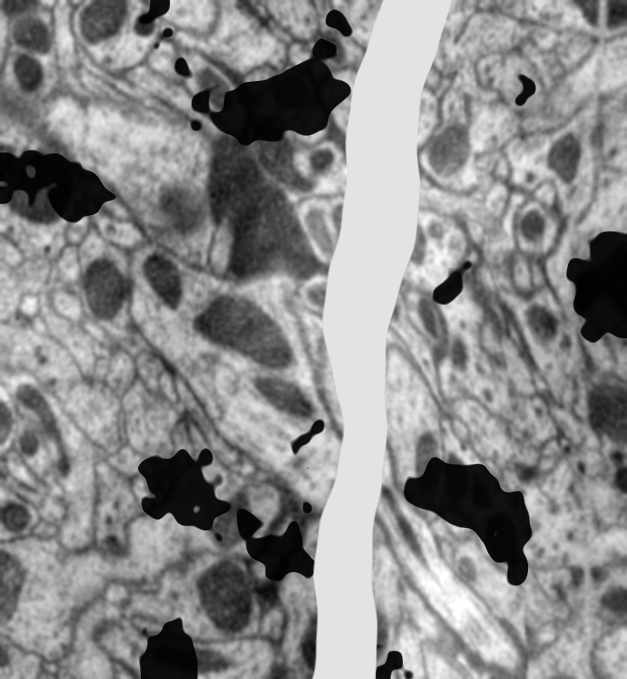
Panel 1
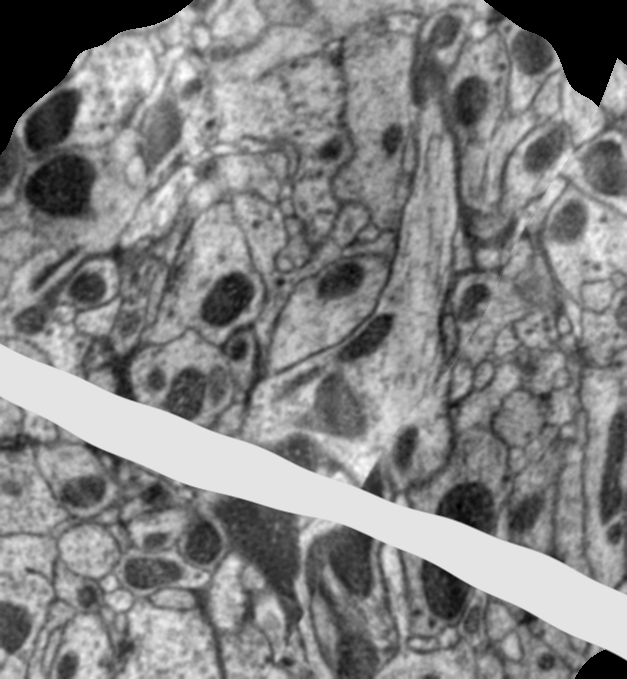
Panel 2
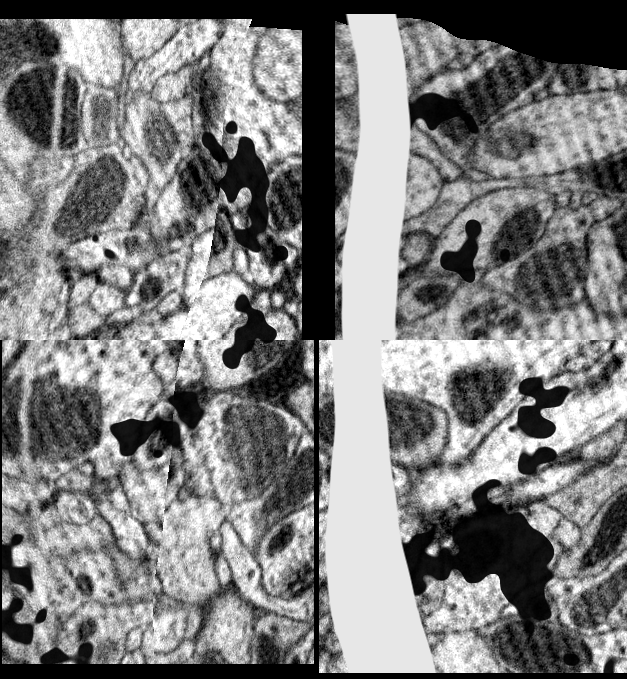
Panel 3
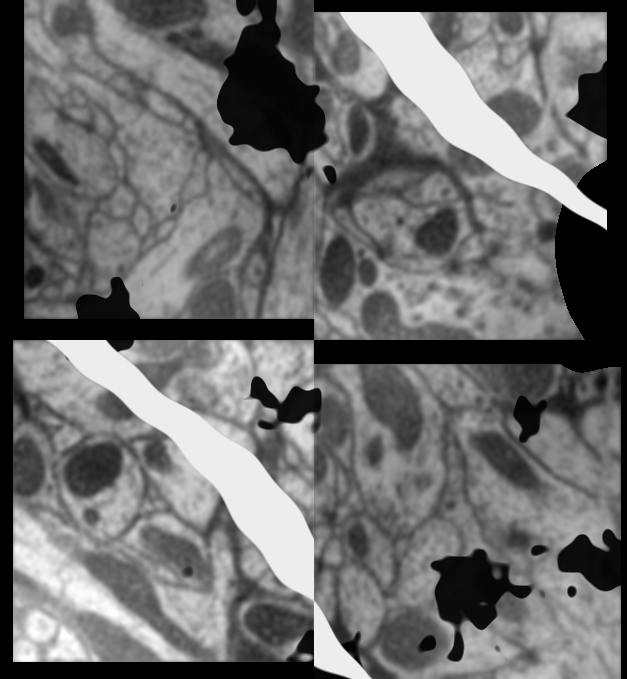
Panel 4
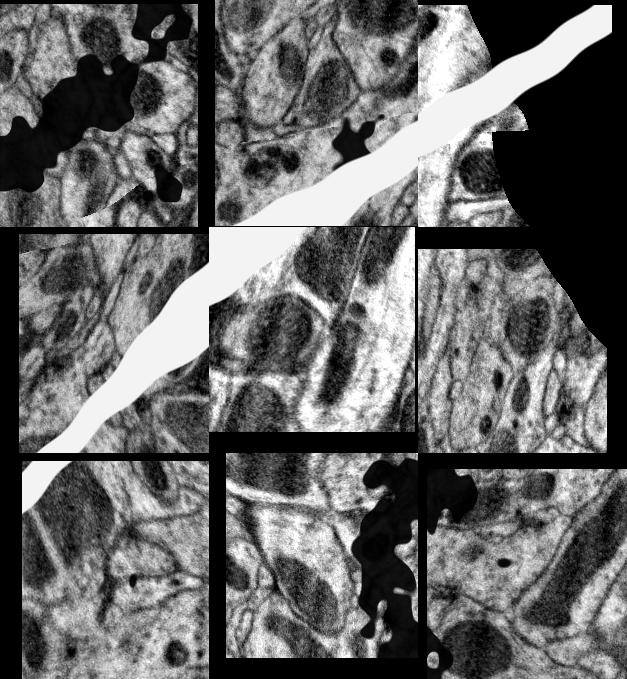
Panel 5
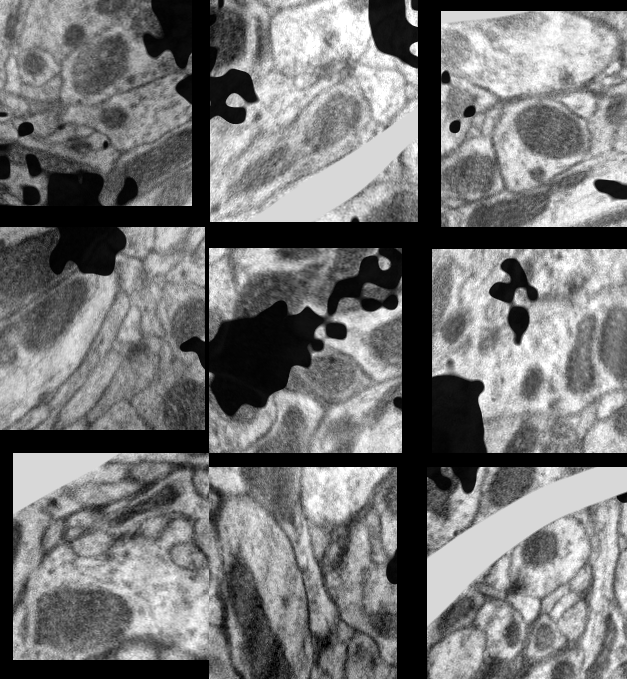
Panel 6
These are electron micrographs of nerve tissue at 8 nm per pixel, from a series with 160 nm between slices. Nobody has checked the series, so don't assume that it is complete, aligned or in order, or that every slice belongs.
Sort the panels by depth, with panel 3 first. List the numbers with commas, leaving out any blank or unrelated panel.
3, 5, 6, 4, 1, 2

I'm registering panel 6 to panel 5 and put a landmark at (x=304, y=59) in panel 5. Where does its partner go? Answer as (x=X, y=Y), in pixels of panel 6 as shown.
(x=465, y=134)

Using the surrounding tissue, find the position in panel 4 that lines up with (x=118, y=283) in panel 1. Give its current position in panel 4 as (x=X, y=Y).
(x=91, y=14)

